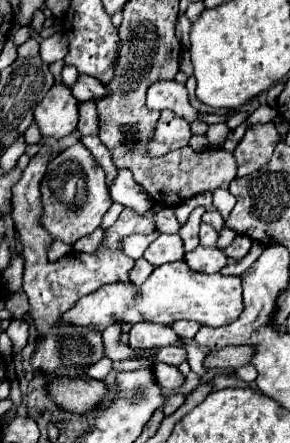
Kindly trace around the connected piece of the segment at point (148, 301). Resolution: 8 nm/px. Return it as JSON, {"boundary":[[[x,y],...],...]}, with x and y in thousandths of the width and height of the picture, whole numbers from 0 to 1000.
{"boundary":[[[631,587],[541,600],[521,623],[486,641],[376,641],[286,668],[224,713],[217,731],[266,731],[293,740],[321,740],[355,749],[369,736],[397,727],[472,731],[472,727],[528,727],[528,731],[597,731],[610,722],[672,722],[707,736],[776,736],[824,718],[838,704],[838,668],[831,668],[831,628],[824,623],[769,623],[769,619],[707,619],[666,614]]]}

